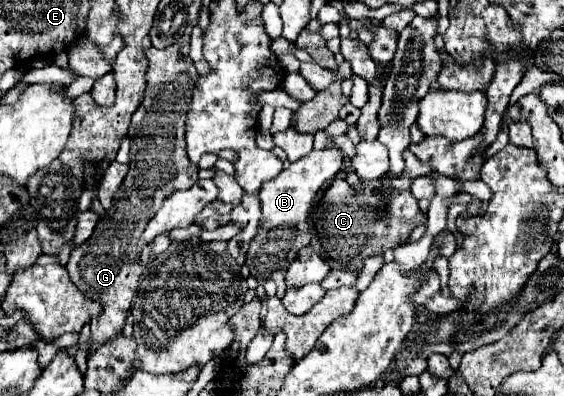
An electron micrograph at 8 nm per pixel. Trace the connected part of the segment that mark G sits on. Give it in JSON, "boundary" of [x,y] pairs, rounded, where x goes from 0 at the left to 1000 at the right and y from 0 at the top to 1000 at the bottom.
{"boundary":[[[324,88],[310,114],[293,124],[264,119],[257,124],[264,154],[261,169],[261,230],[246,275],[236,285],[229,316],[232,351],[232,412],[215,477],[200,497],[197,528],[168,568],[165,593],[147,619],[129,624],[119,684],[129,715],[158,750],[183,770],[177,798],[163,806],[161,886],[179,871],[179,861],[200,856],[222,821],[225,785],[236,765],[246,699],[254,689],[254,664],[243,649],[243,609],[264,563],[264,553],[282,533],[285,513],[314,477],[335,477],[349,457],[349,422],[335,407],[328,381],[328,295],[335,280],[339,235],[353,184],[335,144],[335,88]]]}

